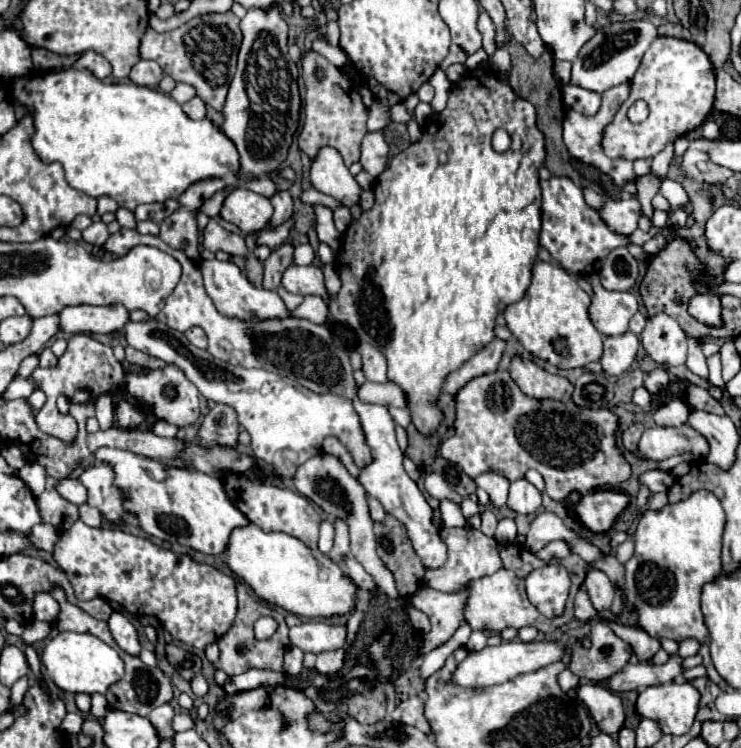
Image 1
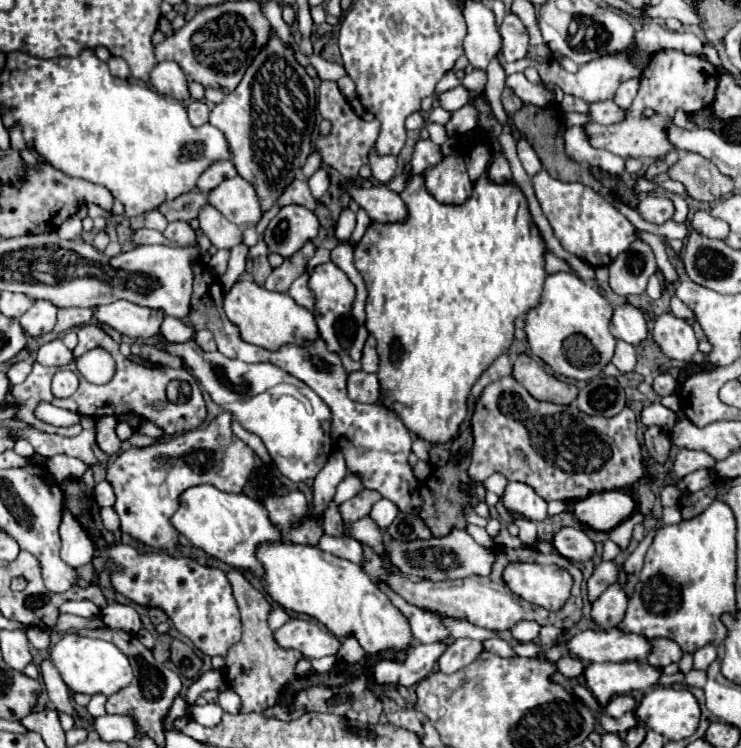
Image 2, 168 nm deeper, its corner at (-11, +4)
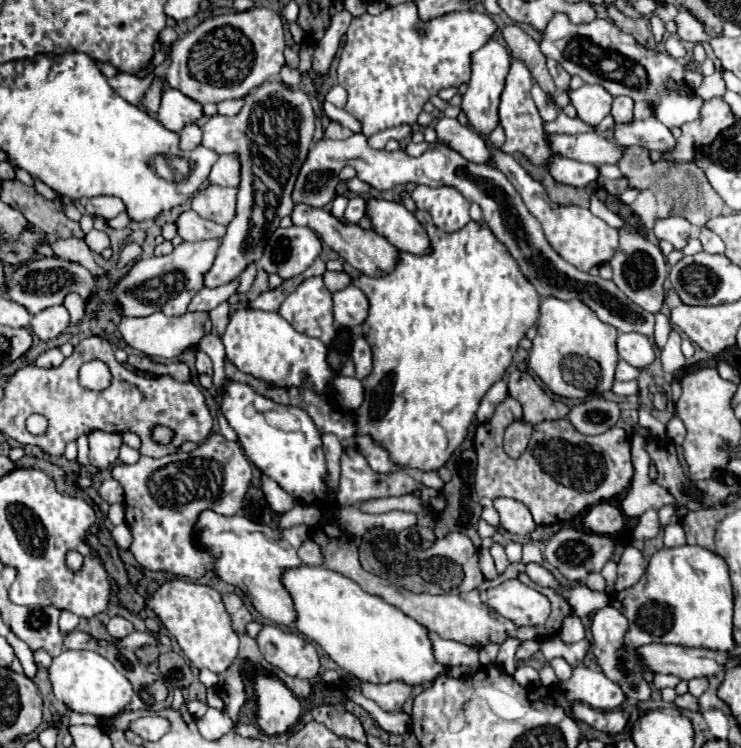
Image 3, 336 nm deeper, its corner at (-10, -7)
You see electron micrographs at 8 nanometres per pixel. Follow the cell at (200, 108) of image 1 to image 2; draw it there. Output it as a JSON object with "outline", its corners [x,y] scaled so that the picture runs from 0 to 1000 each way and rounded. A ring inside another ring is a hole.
{"outline":[[[256,135],[256,140],[251,143],[254,146],[254,156],[256,156],[256,164],[259,167],[275,167],[275,164],[281,164],[281,156],[283,156],[283,146],[281,146],[281,140],[275,138],[275,135]]]}

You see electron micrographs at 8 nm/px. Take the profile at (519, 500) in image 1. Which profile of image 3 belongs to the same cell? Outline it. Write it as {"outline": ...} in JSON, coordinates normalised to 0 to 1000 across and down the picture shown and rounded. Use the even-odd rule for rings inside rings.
{"outline":[[[671,666],[665,671],[665,676],[673,684],[676,706],[682,706],[690,714],[711,717],[711,714],[717,714],[725,706],[725,701],[719,698],[719,690],[717,690],[714,679],[709,674],[703,674],[700,668]]]}

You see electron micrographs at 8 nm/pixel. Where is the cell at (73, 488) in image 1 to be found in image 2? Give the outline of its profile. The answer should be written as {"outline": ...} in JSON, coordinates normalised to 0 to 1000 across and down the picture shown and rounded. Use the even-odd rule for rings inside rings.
{"outline":[[[135,643],[130,651],[127,651],[127,667],[135,678],[151,678],[151,651],[146,648],[146,643]]]}

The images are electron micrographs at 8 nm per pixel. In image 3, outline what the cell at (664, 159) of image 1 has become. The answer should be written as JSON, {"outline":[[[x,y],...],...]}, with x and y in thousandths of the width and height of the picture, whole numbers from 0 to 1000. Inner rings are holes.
{"outline":[[[749,19],[733,43],[730,67],[752,80],[768,99],[784,102],[792,112],[814,115],[825,128],[849,128],[879,142],[881,155],[897,168],[919,168],[941,158],[949,131],[922,110],[922,86],[895,67],[873,67],[854,48],[838,43],[822,24],[803,24],[795,32],[771,32],[762,19]]]}

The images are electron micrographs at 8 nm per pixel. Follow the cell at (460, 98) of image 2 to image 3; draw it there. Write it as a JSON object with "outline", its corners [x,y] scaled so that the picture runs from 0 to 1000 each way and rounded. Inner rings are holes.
{"outline":[[[598,155],[587,166],[587,176],[598,193],[603,193],[614,203],[619,203],[625,211],[644,217],[644,219],[668,222],[663,214],[663,206],[655,198],[655,190],[649,187],[649,182],[644,182],[633,168],[619,166],[619,160]]]}

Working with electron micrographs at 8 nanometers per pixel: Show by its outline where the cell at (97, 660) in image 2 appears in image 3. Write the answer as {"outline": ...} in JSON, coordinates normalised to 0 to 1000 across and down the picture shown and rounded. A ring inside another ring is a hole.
{"outline":[[[85,869],[66,890],[66,909],[72,914],[74,933],[82,936],[90,947],[107,955],[126,955],[136,963],[163,955],[179,930],[174,909],[131,872]]]}

